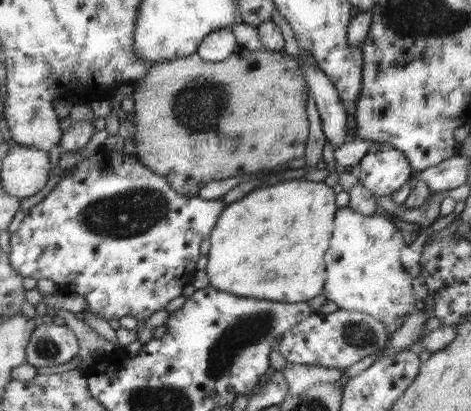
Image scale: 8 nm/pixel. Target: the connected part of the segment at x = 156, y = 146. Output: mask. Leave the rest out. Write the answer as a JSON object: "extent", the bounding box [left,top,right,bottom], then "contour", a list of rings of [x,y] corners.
{"extent":[132,47,308,196],"contour":[[[243,47],[227,58],[224,62],[206,62],[197,54],[190,55],[186,58],[174,59],[158,63],[150,67],[143,79],[140,79],[132,86],[135,87],[134,95],[134,118],[133,123],[136,126],[134,133],[134,156],[138,161],[148,169],[153,169],[158,175],[165,176],[170,185],[182,195],[198,196],[200,181],[220,181],[244,173],[264,173],[266,170],[272,172],[280,171],[286,168],[287,163],[298,158],[304,157],[306,153],[306,141],[308,141],[308,117],[306,117],[306,103],[308,103],[308,91],[304,77],[298,75],[296,71],[296,62],[283,52],[272,51],[249,51]]]}

